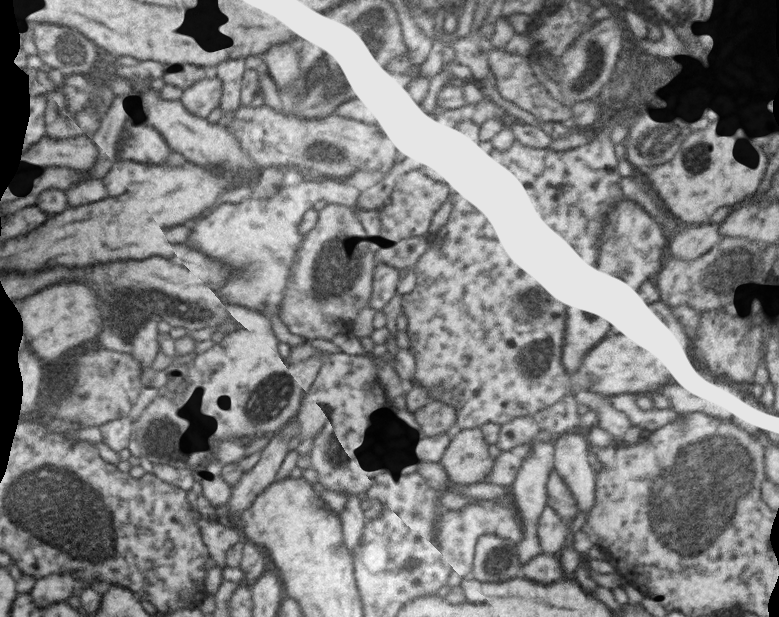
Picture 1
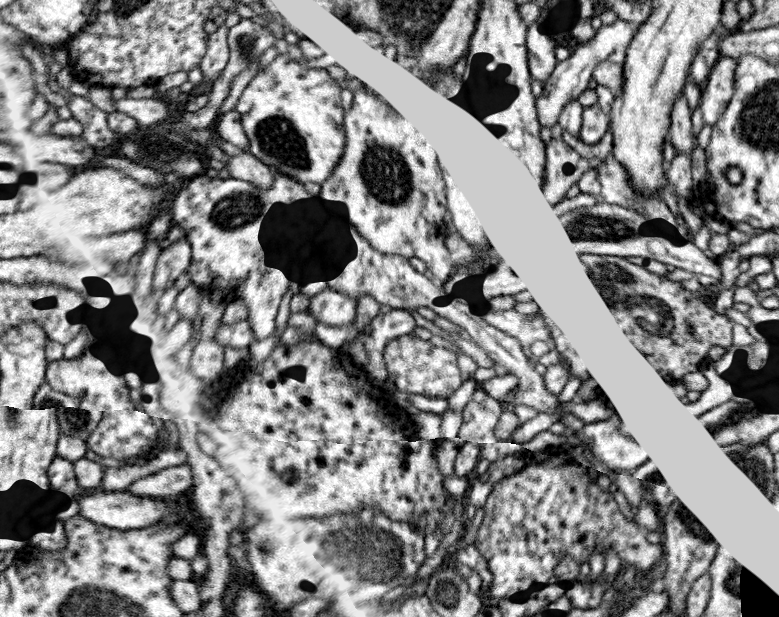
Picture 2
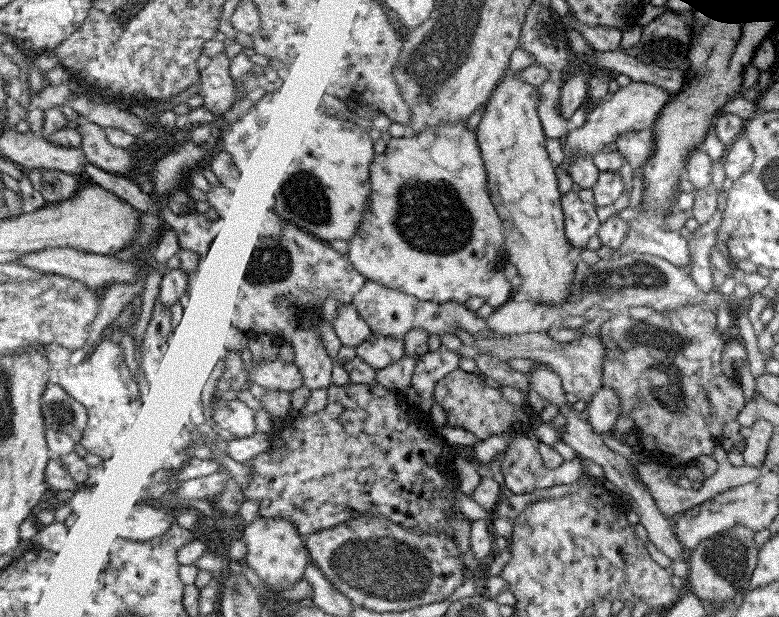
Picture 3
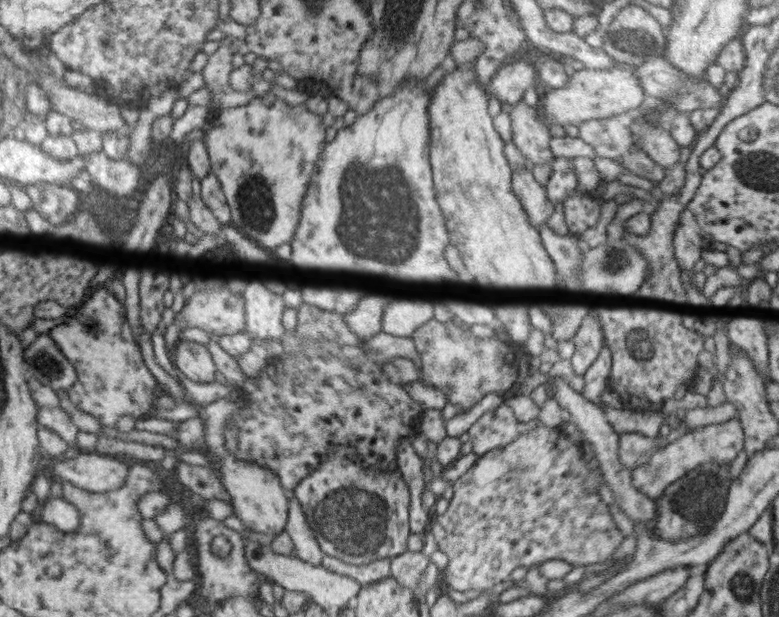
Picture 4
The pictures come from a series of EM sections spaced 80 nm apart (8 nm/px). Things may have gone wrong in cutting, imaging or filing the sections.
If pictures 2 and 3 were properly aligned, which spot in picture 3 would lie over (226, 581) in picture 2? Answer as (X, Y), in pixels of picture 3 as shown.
(226, 583)

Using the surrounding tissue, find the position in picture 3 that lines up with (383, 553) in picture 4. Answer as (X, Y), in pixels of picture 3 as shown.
(432, 599)

